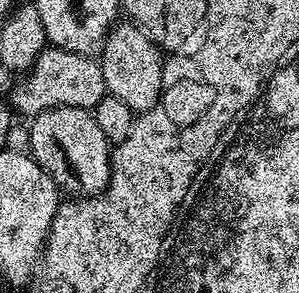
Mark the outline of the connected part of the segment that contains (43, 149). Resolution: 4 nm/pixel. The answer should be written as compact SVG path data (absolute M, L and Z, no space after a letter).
M53 107L36 115L31 125L31 153L35 156L34 164L43 169L59 186L60 190L71 195L98 195L111 182L112 146L105 139L101 127L97 127L94 112L81 107Z

